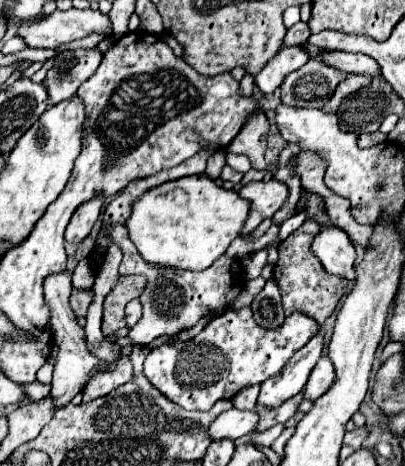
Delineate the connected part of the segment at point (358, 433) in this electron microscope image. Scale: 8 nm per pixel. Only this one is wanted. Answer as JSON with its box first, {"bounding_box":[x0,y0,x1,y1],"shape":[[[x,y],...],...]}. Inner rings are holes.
{"bounding_box":[343,427,368,450],"shape":[[[367,427],[356,428],[353,431],[347,431],[343,438],[343,444],[349,445],[354,450],[360,449],[362,442],[367,438],[368,430]]]}

